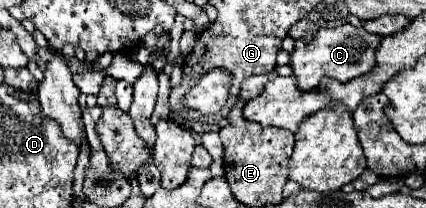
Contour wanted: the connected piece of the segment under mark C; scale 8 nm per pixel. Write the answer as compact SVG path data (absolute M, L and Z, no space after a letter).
M344 24L340 28L320 28L320 32L316 32L316 38L310 42L296 40L296 48L290 54L290 64L294 68L294 76L298 78L298 88L314 90L324 76L348 82L356 76L368 74L372 68L376 68L376 48L380 46L380 40L382 36L366 32L352 24Z

